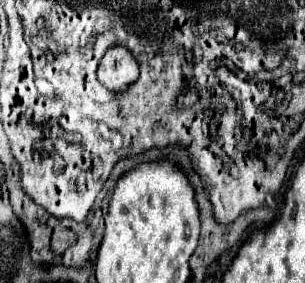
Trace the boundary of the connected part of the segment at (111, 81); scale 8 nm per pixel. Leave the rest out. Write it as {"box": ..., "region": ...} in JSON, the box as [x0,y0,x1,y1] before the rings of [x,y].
{"box":[98,48,138,92],"region":[[[110,48],[100,60],[98,80],[106,90],[120,92],[138,80],[138,62],[128,50]]]}

